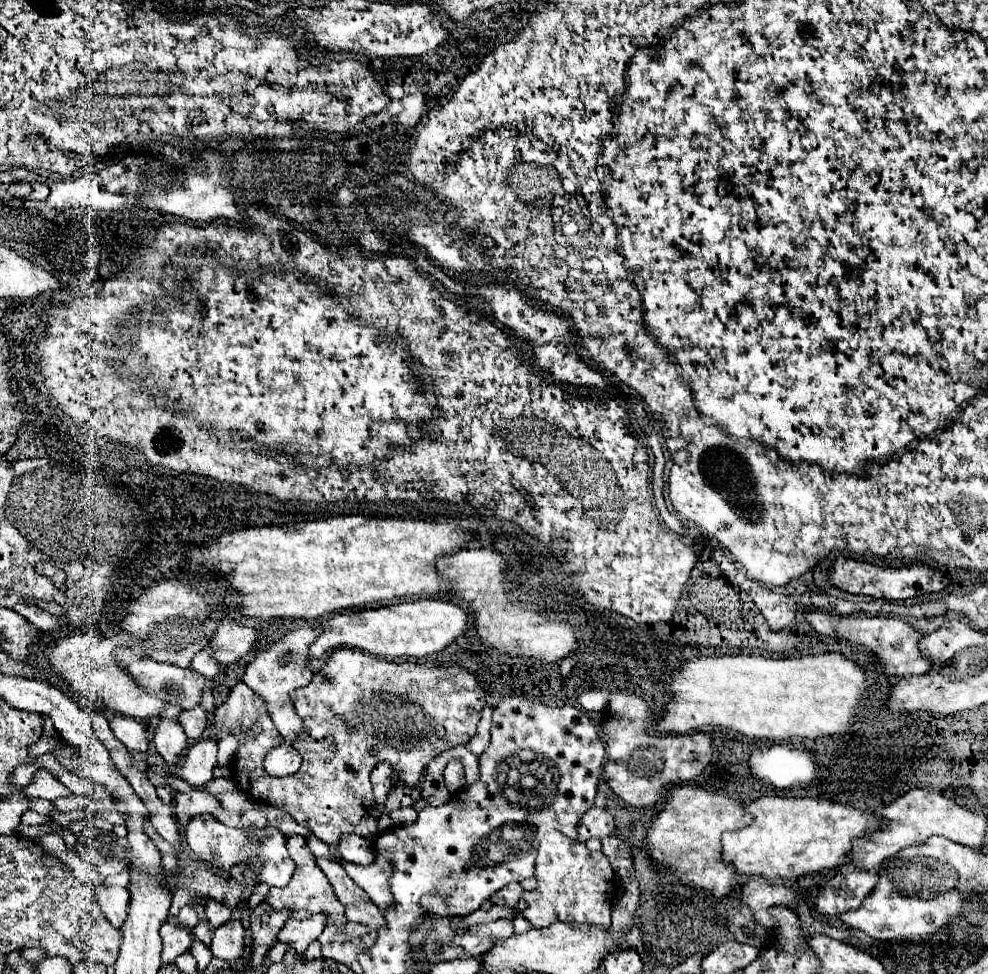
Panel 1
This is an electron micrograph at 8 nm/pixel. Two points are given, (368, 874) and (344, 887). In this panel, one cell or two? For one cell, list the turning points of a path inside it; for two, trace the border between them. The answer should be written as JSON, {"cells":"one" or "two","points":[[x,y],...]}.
{"cells":"two","points":[[341,862],[347,875],[382,910]]}

